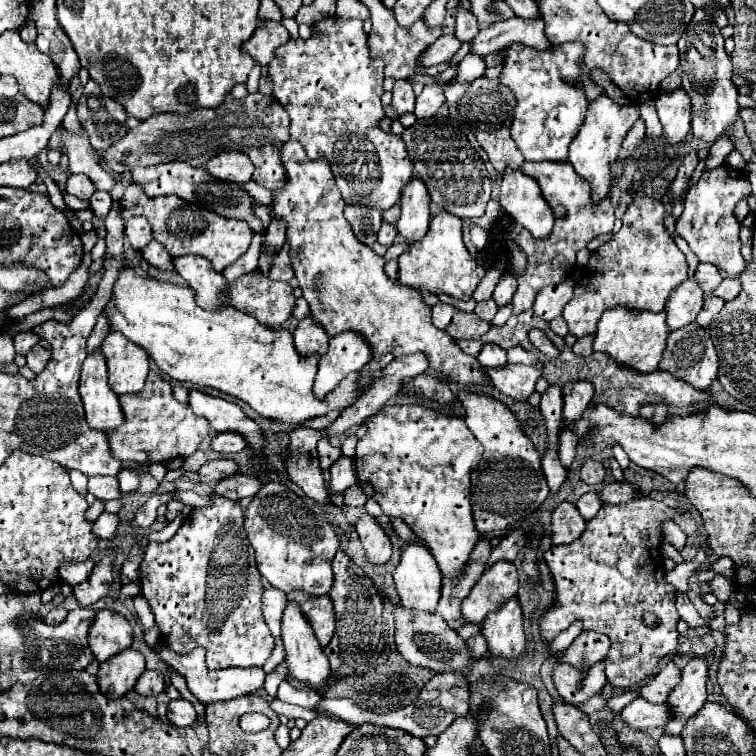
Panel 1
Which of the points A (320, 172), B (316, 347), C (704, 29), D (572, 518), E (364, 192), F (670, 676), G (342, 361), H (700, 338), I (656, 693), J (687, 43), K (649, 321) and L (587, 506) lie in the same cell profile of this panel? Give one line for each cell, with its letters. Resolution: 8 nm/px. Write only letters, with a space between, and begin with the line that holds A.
A
B
C J
D
E
F I
G
H
K
L

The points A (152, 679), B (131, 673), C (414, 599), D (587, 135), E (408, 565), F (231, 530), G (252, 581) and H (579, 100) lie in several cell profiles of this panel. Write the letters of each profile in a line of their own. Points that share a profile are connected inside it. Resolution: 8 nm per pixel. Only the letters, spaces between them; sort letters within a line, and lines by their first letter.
A
B
C E
D
F G
H

